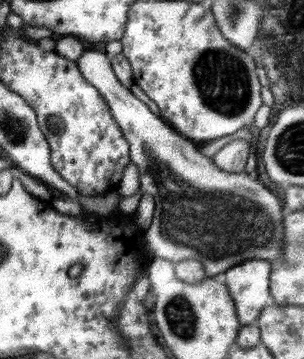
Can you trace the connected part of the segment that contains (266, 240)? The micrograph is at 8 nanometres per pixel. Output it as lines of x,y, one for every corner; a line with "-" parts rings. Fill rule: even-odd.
84,51
76,64
82,76
98,90
109,106
124,139
129,143
131,162
139,171
140,192
122,197
117,210
126,216
135,214
143,194
151,194
154,197
153,219
143,234
145,249
150,254
173,263
188,259
198,260
203,264
207,277
212,278
226,273
230,267
245,260
262,259
272,264
282,256
283,218
286,210
283,202
280,202
270,189
255,176
249,177
244,172
228,173
216,167
214,161
202,154
194,142
178,134
117,79
111,59
106,54
100,51

